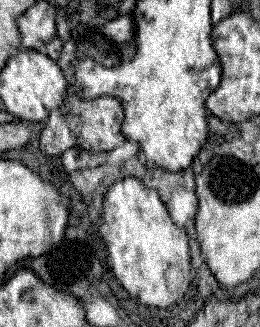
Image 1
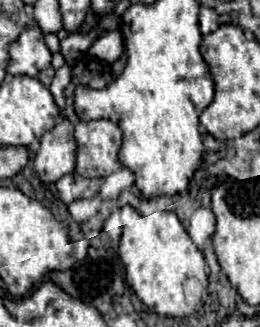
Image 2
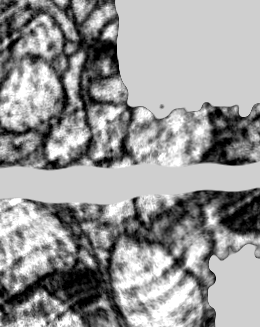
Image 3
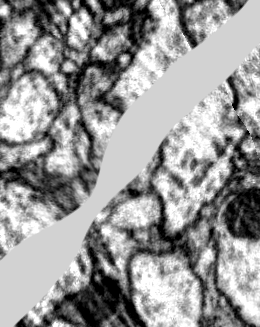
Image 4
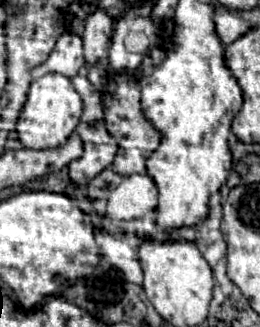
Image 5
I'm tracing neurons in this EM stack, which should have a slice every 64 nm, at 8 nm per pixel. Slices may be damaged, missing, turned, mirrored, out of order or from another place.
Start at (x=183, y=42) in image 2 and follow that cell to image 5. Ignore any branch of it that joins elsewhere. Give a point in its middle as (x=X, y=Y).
(x=191, y=98)

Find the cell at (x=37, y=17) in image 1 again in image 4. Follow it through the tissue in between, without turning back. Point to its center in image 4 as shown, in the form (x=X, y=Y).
(x=47, y=55)

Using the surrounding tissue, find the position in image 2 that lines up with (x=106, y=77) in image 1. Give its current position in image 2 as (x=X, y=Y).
(x=101, y=99)

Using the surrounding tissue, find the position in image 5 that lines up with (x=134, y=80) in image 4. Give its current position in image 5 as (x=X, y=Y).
(x=160, y=90)

